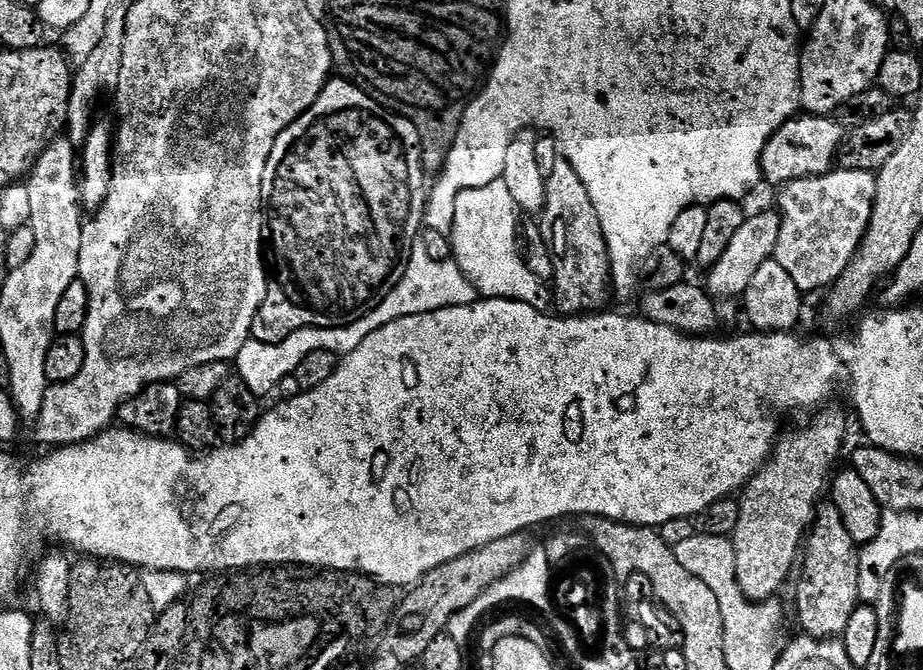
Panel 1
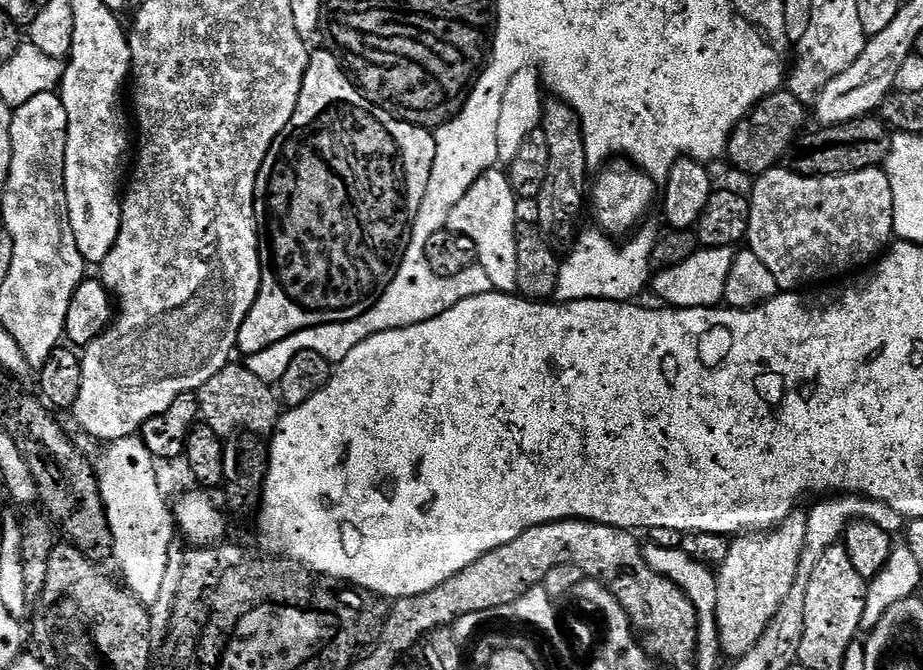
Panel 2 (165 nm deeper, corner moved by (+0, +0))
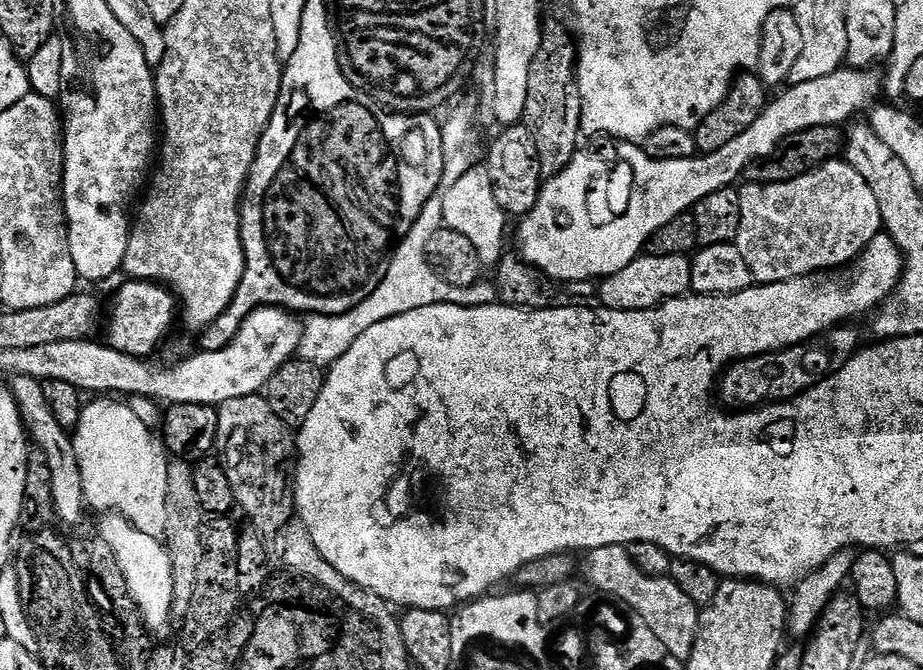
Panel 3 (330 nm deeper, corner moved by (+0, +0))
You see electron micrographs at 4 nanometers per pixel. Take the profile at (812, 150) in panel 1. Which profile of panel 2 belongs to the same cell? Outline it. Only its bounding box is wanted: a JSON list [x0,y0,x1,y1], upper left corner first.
[726,90,805,178]

